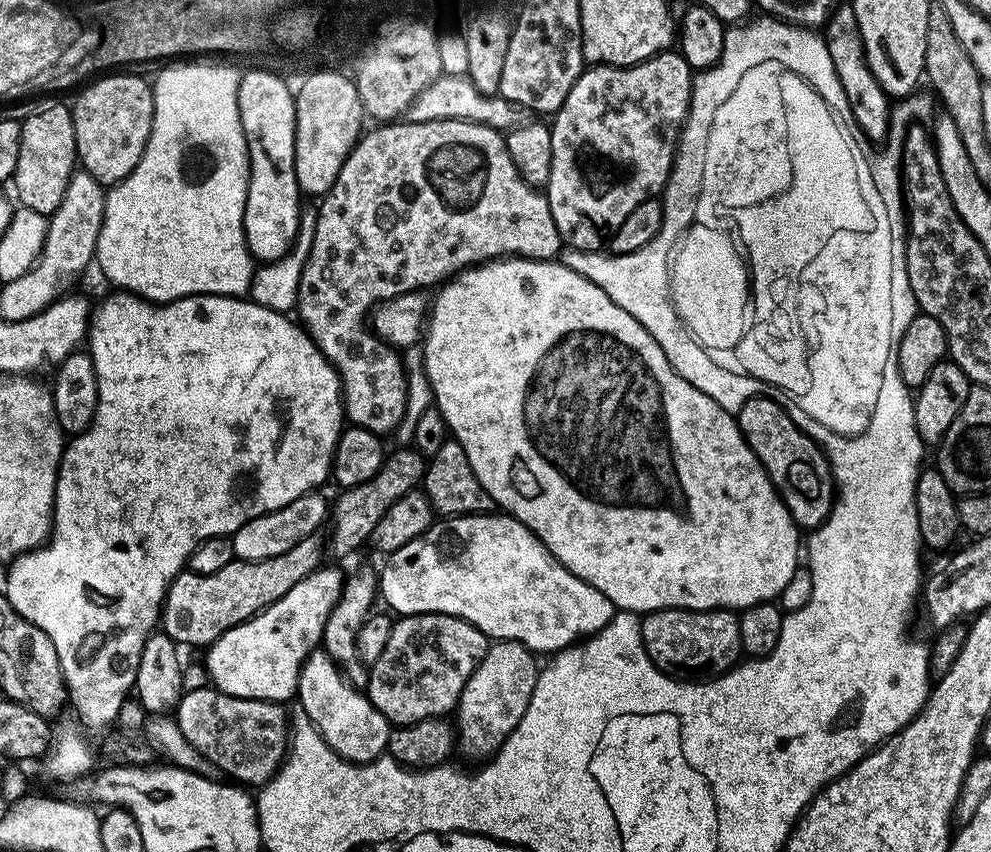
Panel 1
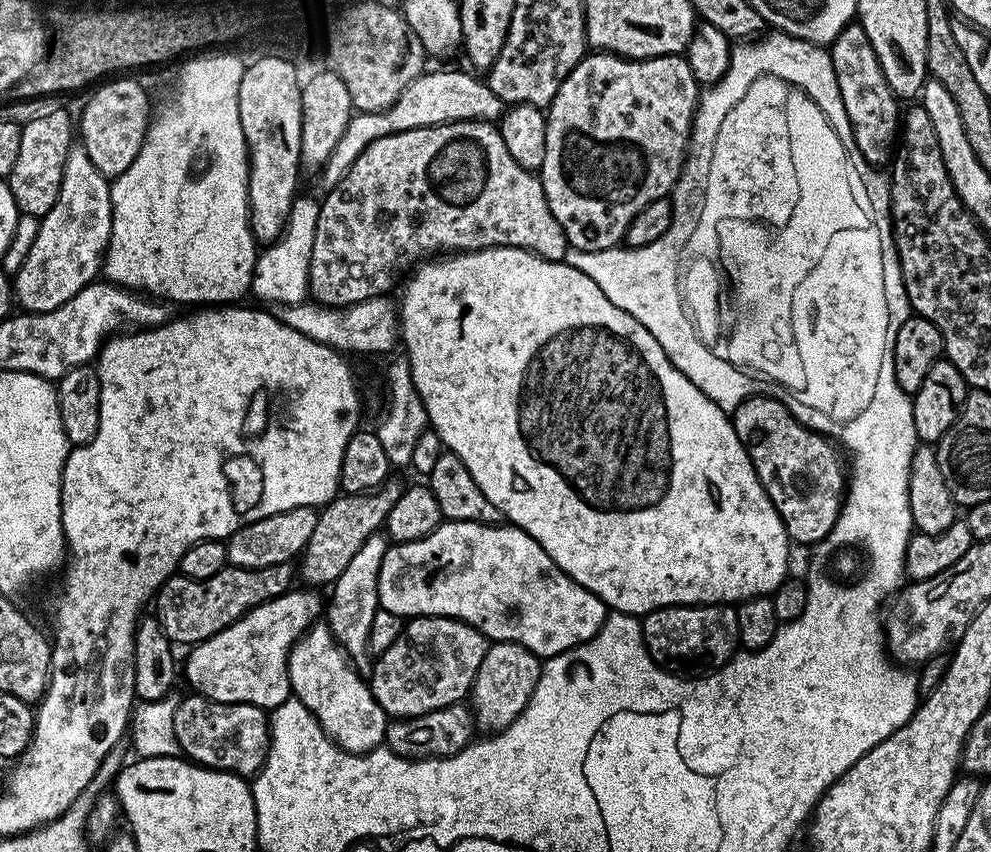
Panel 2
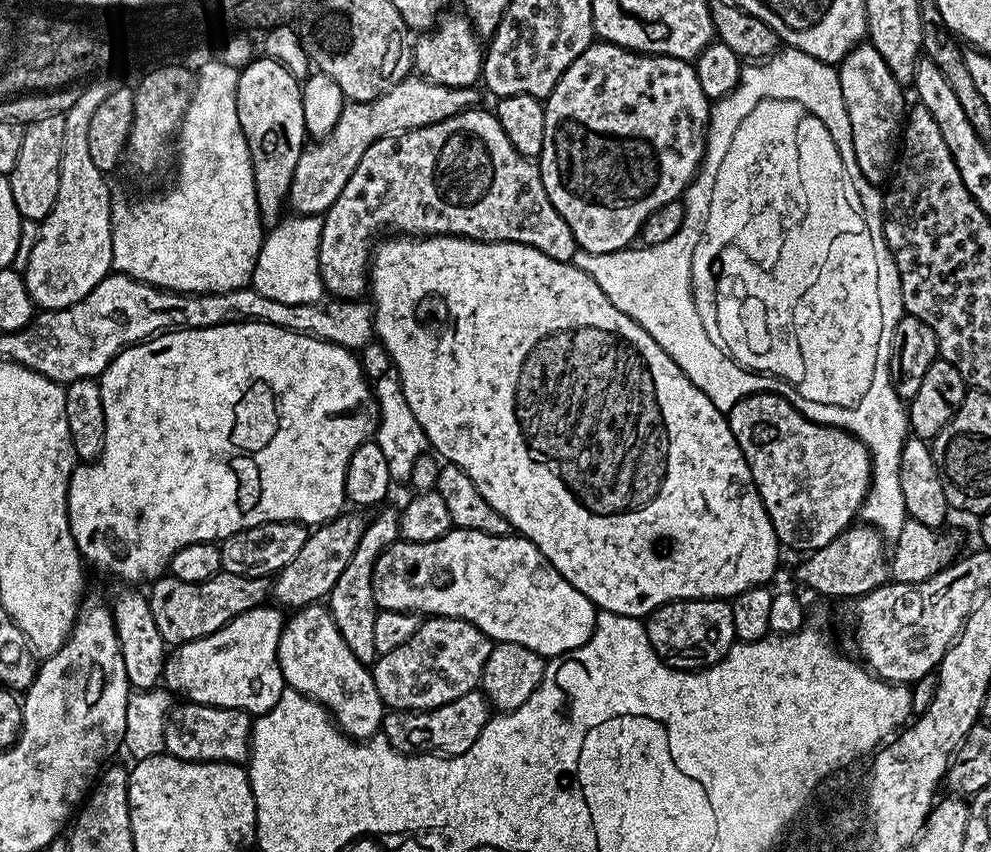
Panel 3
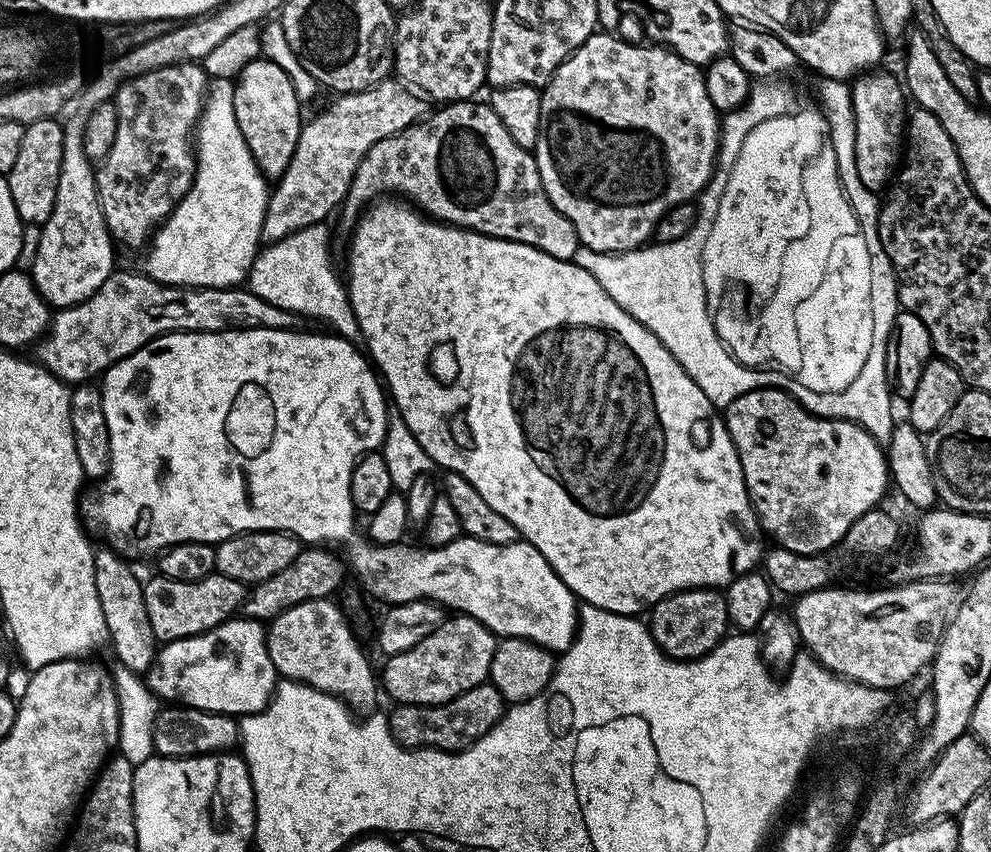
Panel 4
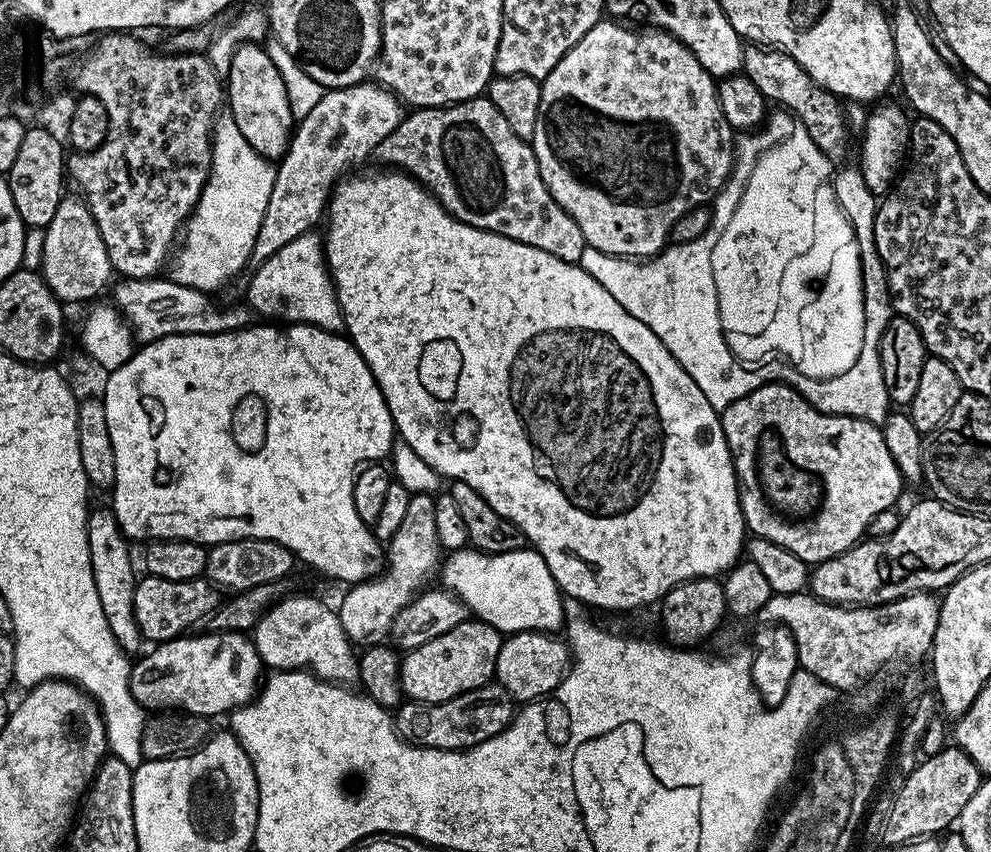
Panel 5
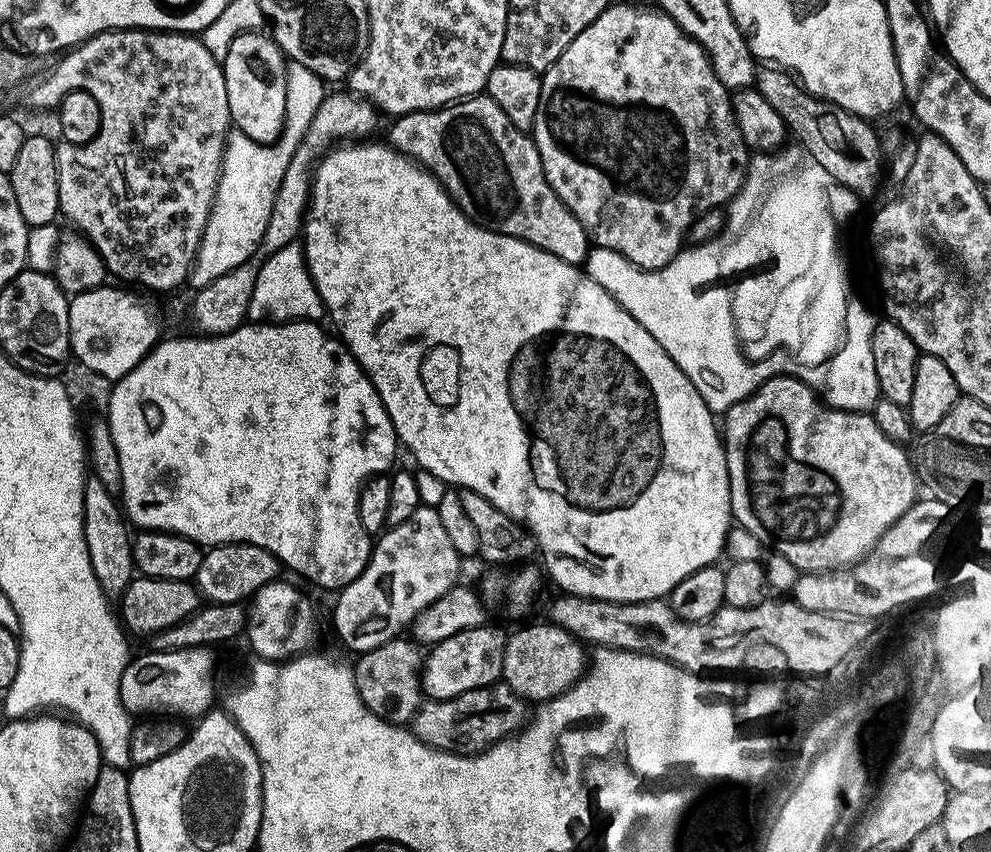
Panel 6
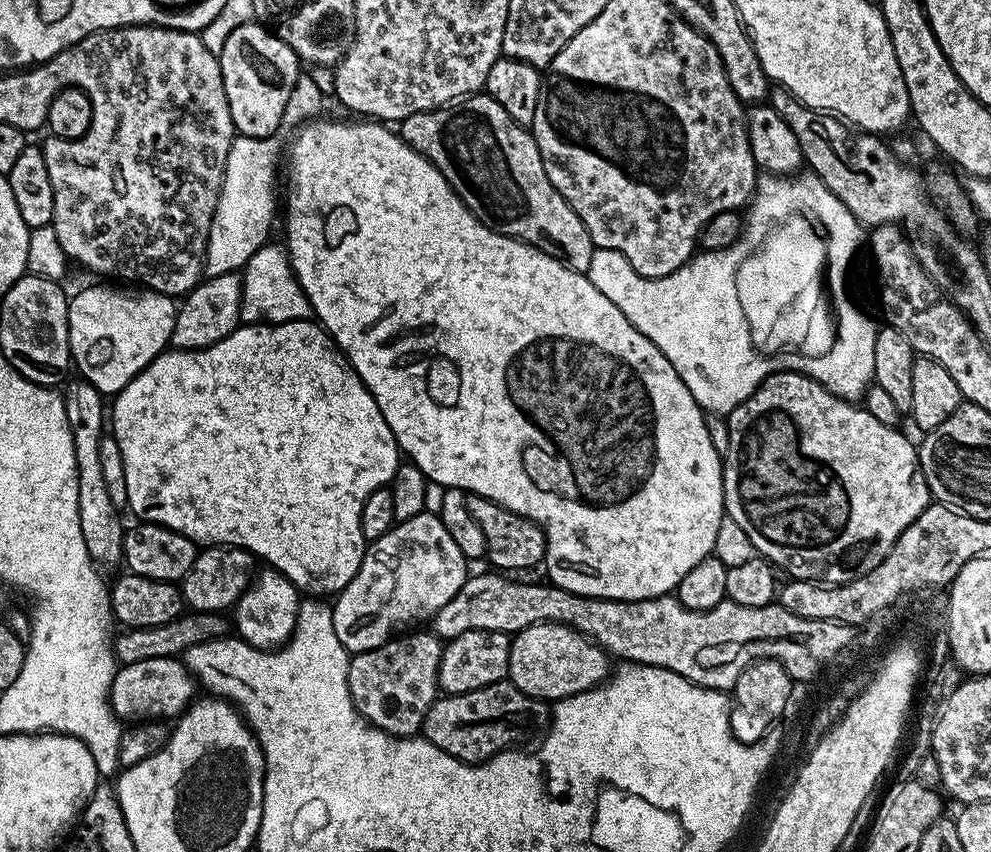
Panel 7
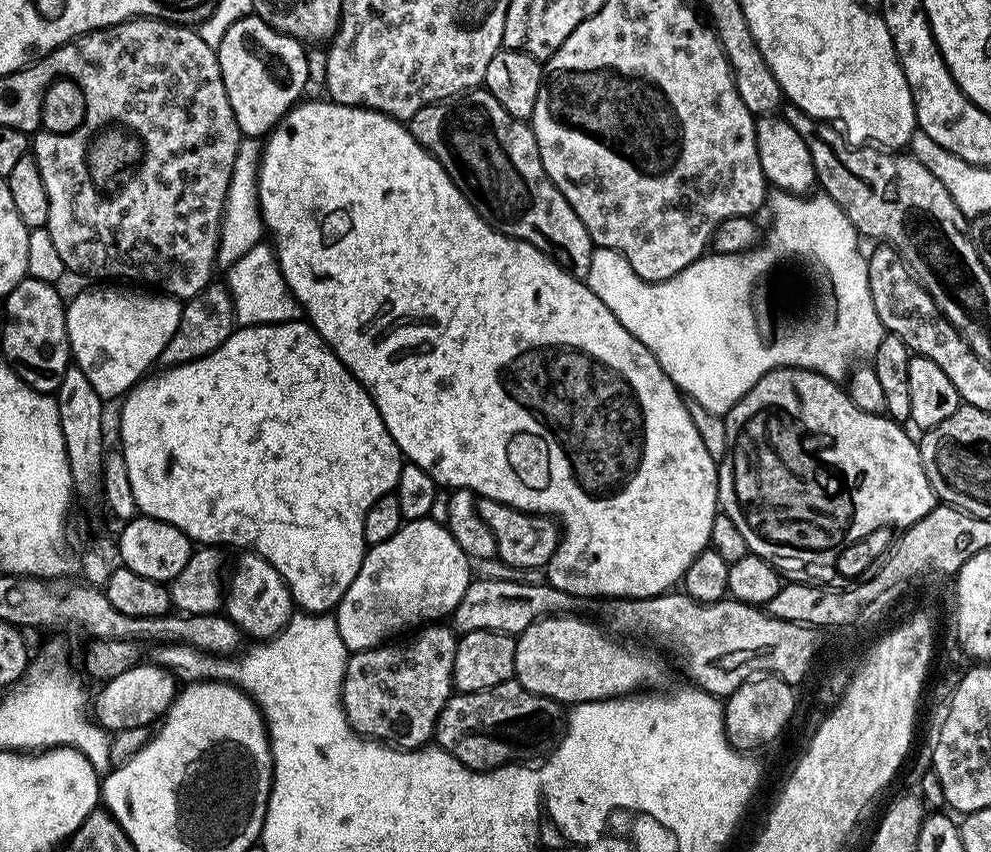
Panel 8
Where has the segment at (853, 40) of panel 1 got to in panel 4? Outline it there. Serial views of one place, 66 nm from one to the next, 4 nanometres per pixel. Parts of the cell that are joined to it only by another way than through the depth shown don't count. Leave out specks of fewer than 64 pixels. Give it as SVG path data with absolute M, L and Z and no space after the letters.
M880 71L863 73L850 86L854 106L855 162L858 178L868 190L877 194L887 189L899 165L902 154L899 146L904 138L908 113L906 92L901 81Z

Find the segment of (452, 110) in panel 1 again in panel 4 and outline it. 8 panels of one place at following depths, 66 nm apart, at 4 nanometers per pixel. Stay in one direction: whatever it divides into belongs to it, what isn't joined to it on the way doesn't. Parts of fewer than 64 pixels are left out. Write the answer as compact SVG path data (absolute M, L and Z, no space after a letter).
M396 78L381 80L361 92L341 92L331 98L333 100L313 120L303 121L298 146L294 146L294 158L290 158L290 166L286 166L269 191L260 235L265 245L278 242L306 226L325 223L329 219L327 216L343 205L352 175L362 158L366 158L366 150L370 150L374 142L382 142L382 138L397 136L426 112L425 101Z

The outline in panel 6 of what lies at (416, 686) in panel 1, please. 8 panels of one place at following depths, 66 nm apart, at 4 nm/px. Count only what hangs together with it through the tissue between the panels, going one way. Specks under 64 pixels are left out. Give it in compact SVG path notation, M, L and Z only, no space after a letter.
M485 626L474 630L462 630L462 634L454 634L450 638L446 638L446 642L431 645L424 656L424 666L420 669L420 686L423 695L429 700L449 700L466 694L466 690L478 690L482 686L497 683L504 675L502 658L507 641L508 636L502 629Z

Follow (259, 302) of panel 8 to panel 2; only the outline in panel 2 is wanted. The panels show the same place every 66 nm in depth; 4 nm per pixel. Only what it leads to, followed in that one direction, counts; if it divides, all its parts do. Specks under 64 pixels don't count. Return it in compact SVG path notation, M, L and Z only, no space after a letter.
M297 195L292 201L292 209L284 232L277 240L271 241L268 248L256 257L252 275L251 295L273 304L302 304L309 299L308 279L310 278L310 254L314 250L314 230L318 230L320 200L317 197Z

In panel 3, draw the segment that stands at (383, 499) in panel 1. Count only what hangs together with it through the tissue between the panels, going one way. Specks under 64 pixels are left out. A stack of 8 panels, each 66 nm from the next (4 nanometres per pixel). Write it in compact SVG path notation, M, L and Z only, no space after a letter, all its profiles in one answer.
M345 511L328 523L313 527L302 550L298 550L297 556L276 573L270 584L270 596L281 609L295 610L308 604L321 603L328 597L330 590L334 590L334 582L338 582L350 558L354 558L354 550L358 550L358 542L364 533L365 517L355 516L360 514L351 511Z

